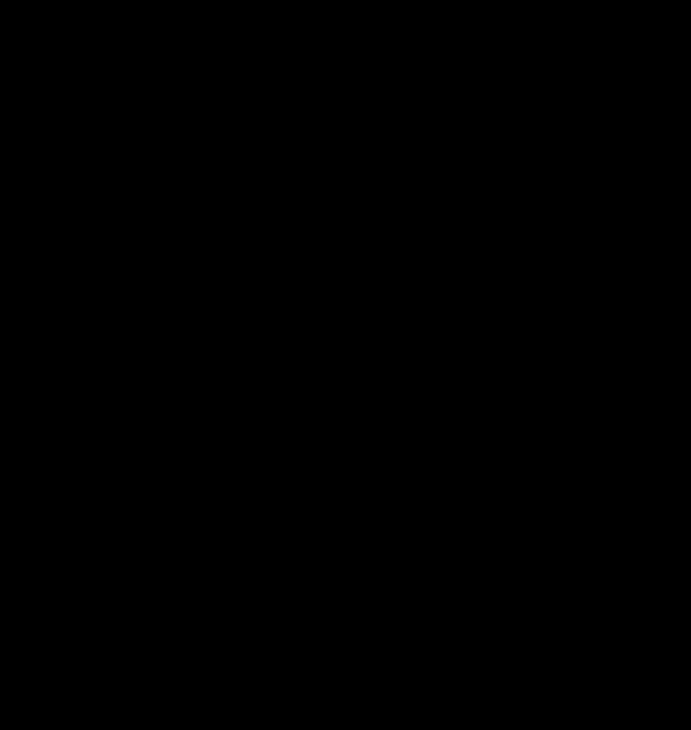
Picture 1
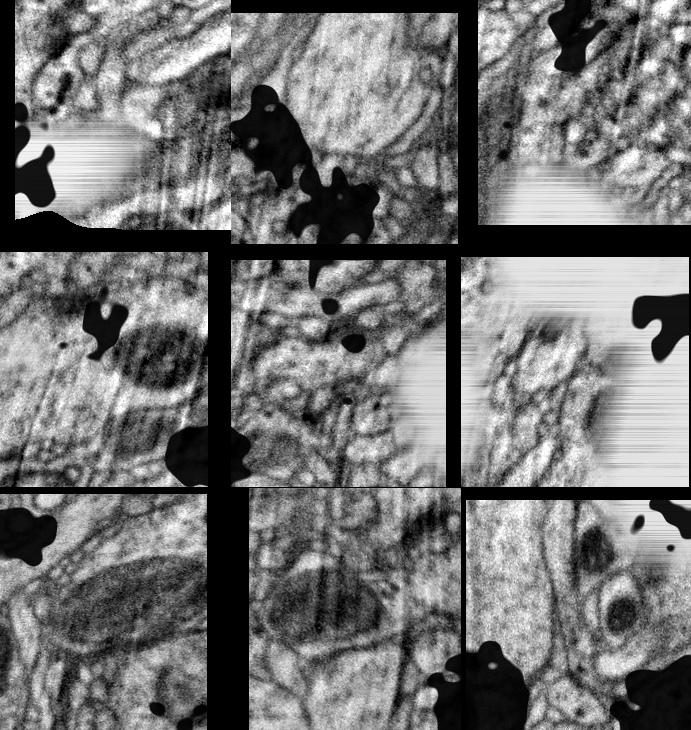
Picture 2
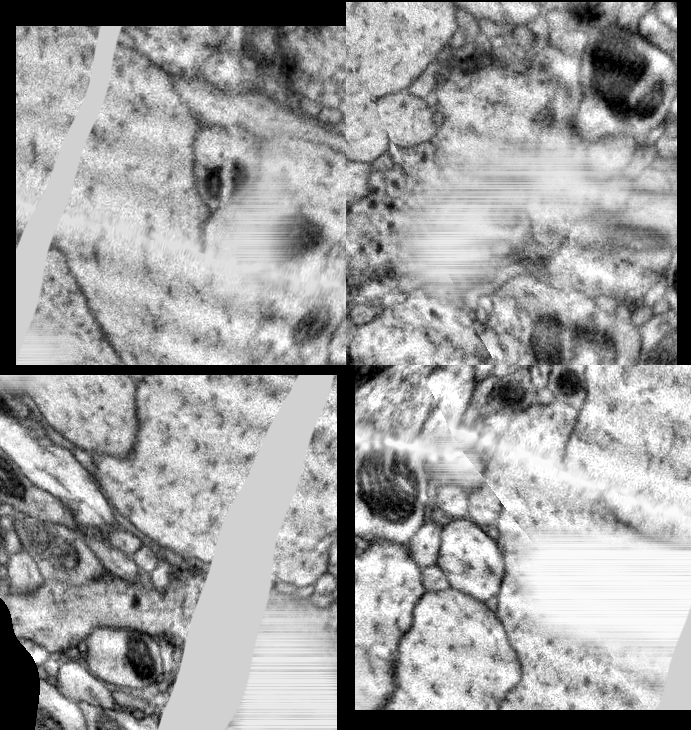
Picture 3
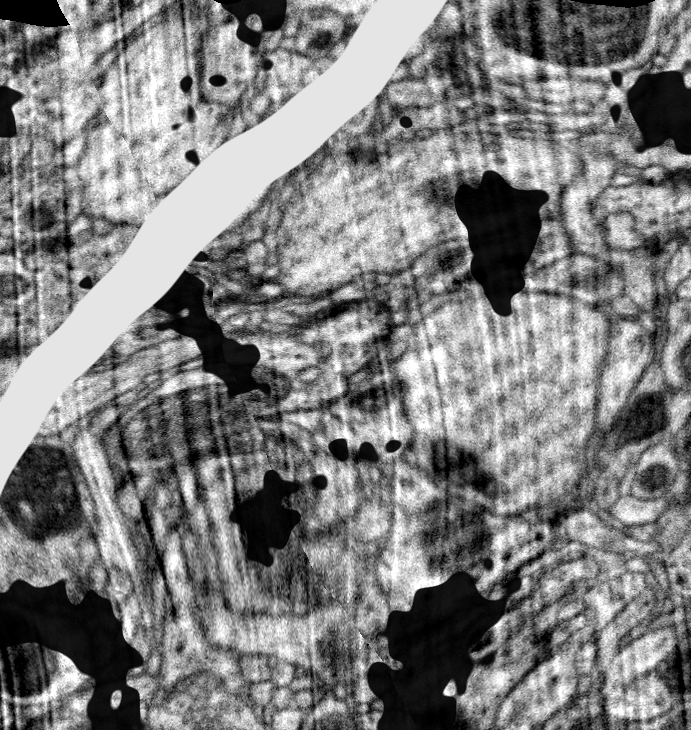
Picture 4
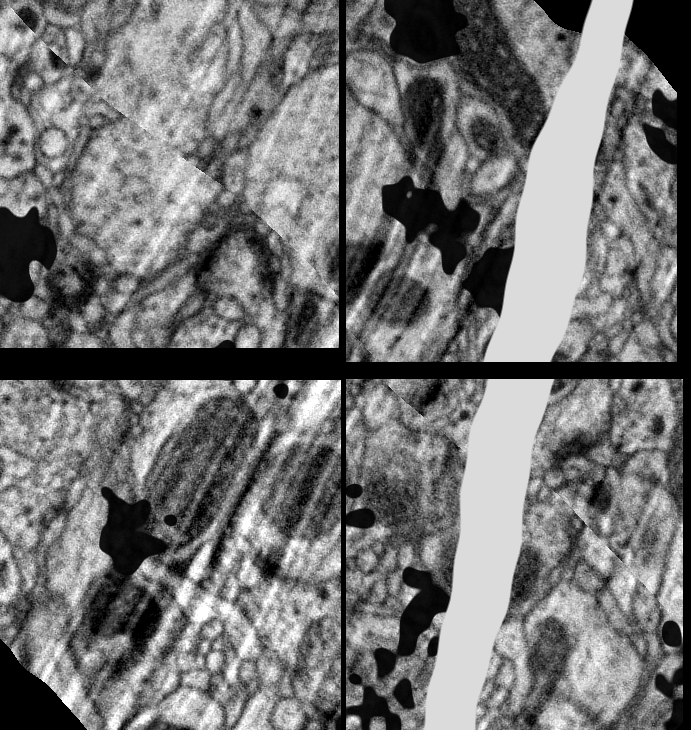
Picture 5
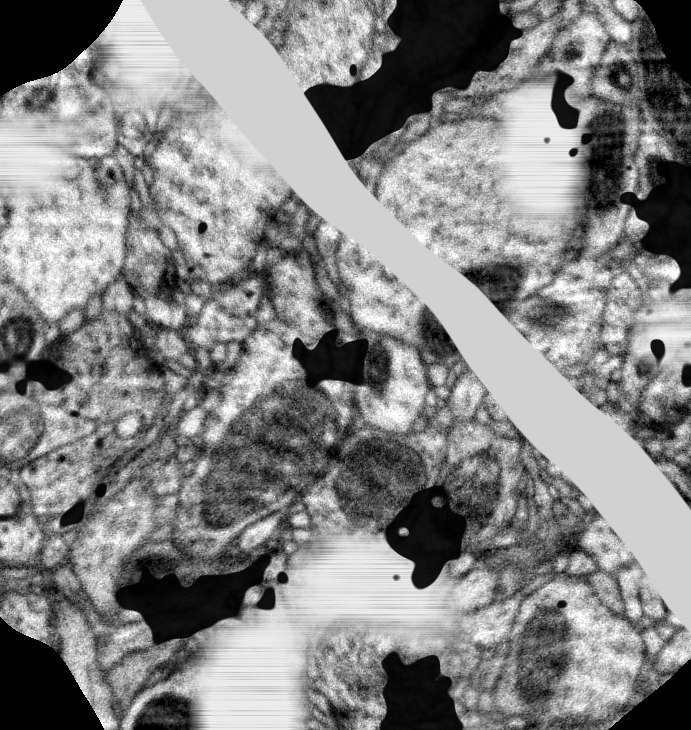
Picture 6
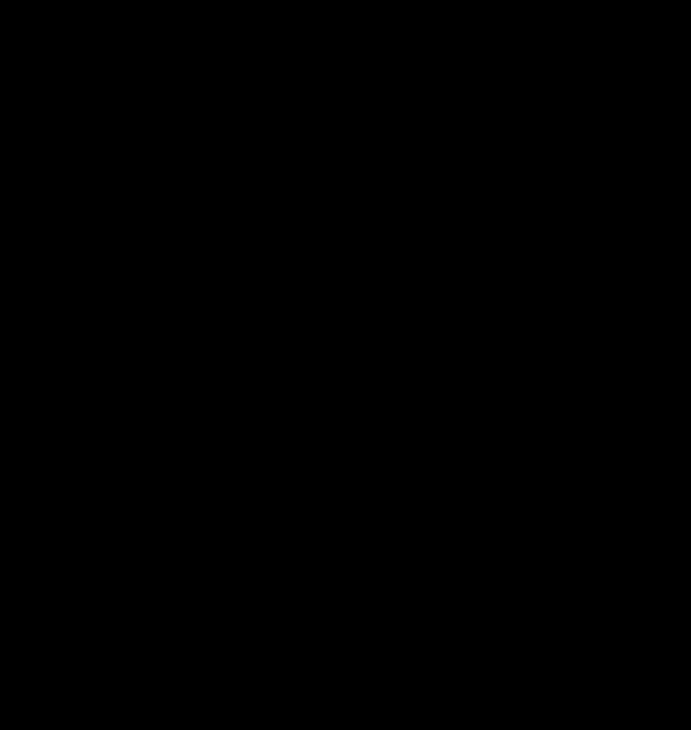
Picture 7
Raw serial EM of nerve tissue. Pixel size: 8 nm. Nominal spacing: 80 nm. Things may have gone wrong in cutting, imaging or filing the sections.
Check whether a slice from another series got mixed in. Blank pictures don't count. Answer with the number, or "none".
3

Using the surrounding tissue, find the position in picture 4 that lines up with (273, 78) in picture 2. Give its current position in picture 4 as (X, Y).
(75, 140)

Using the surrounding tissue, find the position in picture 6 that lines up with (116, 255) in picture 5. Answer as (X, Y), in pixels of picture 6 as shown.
(189, 251)

